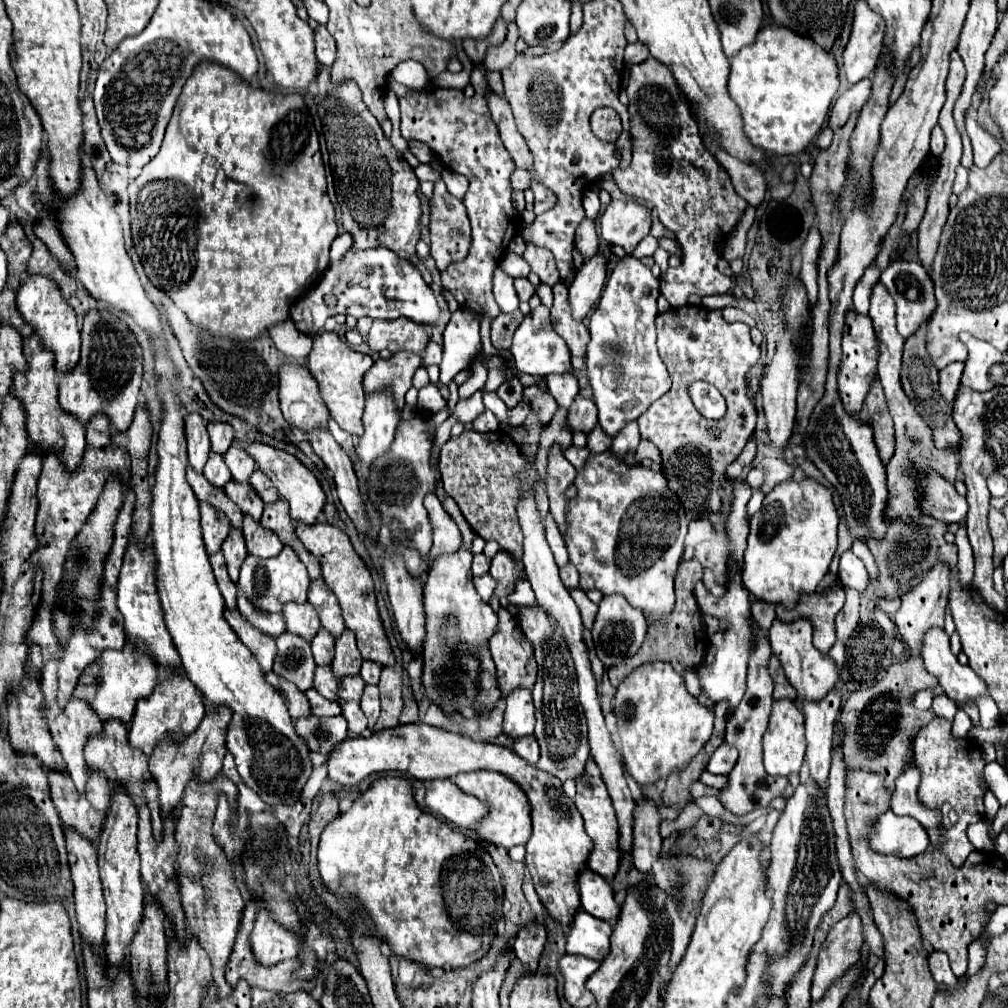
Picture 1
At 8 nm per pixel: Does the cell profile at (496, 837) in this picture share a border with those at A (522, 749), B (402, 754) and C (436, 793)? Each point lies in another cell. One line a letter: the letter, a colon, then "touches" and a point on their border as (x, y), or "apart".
A: apart
B: touches (514, 782)
C: touches (476, 798)

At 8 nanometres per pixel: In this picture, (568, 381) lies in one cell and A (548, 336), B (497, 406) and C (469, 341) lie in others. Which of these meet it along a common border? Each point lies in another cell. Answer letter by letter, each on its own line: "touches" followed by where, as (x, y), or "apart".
A: touches (567, 372)
B: apart
C: apart

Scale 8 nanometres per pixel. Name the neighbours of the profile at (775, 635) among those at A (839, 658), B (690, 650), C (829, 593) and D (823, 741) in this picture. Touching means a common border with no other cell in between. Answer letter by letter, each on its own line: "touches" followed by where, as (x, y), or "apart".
A: touches (833, 661)
B: apart
C: touches (811, 630)
D: touches (820, 698)

